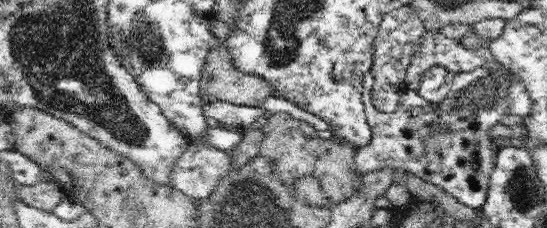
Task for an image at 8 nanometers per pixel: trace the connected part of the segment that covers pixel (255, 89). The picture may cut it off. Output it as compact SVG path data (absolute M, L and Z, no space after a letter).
M218 19L210 21L210 31L214 37L220 39L220 45L210 49L206 55L206 63L203 69L200 84L200 95L202 96L202 105L208 105L212 102L228 102L234 105L244 105L248 107L263 107L264 99L271 95L271 85L260 76L242 73L233 65L230 52L225 46L225 41L231 32L230 26L226 22Z

